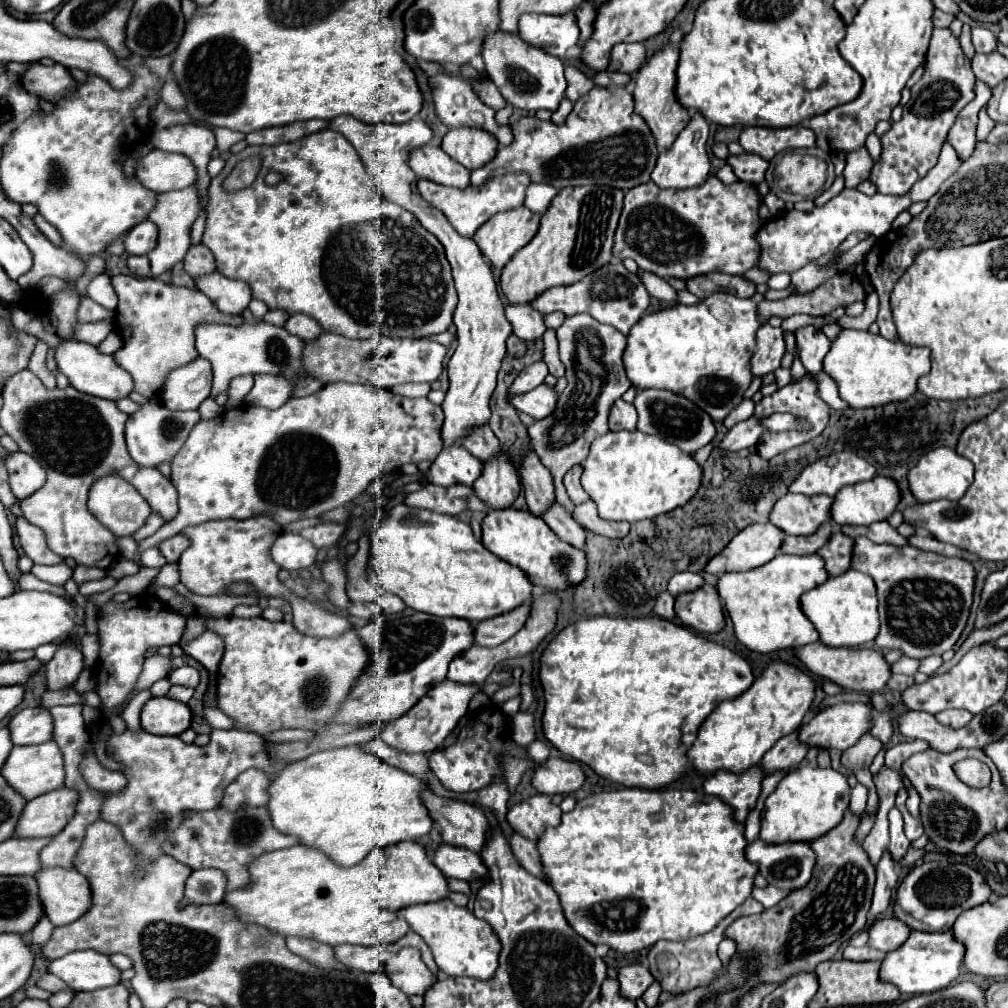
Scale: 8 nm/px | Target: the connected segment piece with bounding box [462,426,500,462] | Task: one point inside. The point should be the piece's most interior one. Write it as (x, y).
(485, 445)

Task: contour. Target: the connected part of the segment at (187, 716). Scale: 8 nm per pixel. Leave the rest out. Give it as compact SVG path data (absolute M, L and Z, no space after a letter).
M150 698L140 716L140 724L146 732L164 730L164 732L152 732L164 736L182 734L184 730L190 728L190 720L192 720L190 708L170 698Z

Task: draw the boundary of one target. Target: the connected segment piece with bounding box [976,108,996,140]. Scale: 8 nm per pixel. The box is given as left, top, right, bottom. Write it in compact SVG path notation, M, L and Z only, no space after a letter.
M982 108L980 110L980 122L978 122L978 132L976 132L976 136L978 136L978 140L984 140L988 134L990 134L990 130L994 128L996 124L994 124L994 120L986 114L986 108Z

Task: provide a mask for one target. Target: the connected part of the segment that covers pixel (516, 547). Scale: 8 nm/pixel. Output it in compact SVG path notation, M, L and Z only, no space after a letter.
M514 508L492 510L492 514L486 514L482 530L484 546L488 546L498 558L524 570L524 574L536 586L542 586L546 590L566 590L570 586L580 584L580 580L586 578L586 552L574 548L568 542L562 542L542 518L530 512Z

